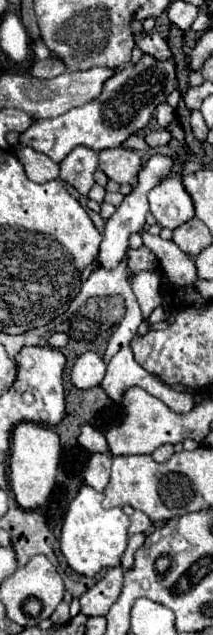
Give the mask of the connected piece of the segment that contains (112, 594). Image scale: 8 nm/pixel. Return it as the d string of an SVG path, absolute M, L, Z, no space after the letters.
M110 568L106 576L80 596L80 612L84 616L106 616L122 590L122 568Z

